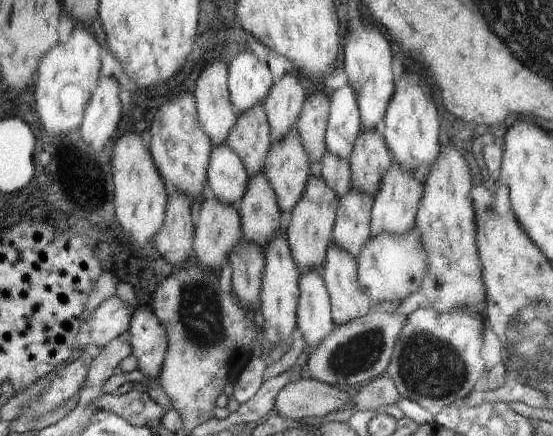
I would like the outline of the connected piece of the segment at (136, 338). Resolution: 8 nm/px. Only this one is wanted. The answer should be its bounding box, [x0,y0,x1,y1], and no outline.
[126,307,168,381]

